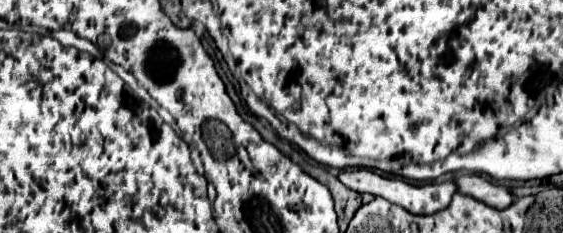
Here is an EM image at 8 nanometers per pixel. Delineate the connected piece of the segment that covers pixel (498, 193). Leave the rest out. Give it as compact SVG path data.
M459 175L453 179L453 183L457 185L457 191L461 195L469 195L495 209L505 209L513 203L513 195L509 193L509 189L495 185L479 175Z

